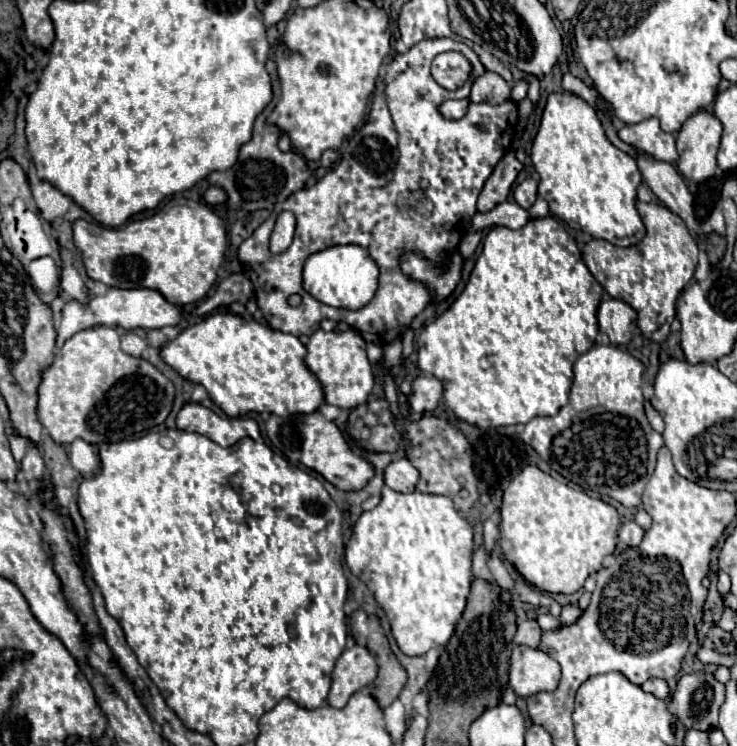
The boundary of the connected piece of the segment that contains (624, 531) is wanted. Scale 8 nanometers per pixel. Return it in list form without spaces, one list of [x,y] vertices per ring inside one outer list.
[[[627,520],[621,528],[619,528],[619,540],[627,546],[639,546],[639,542],[643,540],[645,532],[641,530],[641,526],[635,524],[635,520]]]

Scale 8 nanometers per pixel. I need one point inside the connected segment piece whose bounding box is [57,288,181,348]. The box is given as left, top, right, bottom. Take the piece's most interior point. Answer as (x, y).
(141, 307)

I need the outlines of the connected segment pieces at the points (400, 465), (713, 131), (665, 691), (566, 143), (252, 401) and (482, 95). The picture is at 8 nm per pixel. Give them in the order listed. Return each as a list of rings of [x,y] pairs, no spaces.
[[[397,458],[385,468],[385,484],[395,492],[413,492],[419,472],[407,458]]]
[[[697,110],[677,132],[677,170],[695,182],[715,176],[717,150],[721,140],[721,122],[707,110]]]
[[[653,678],[653,680],[647,680],[641,688],[643,688],[645,692],[657,696],[657,698],[663,698],[663,700],[669,698],[669,686],[667,686],[665,680],[657,680],[657,678]]]
[[[571,92],[547,96],[541,126],[531,148],[531,162],[541,176],[539,196],[547,200],[551,214],[571,228],[585,230],[593,238],[603,238],[615,246],[641,242],[645,226],[635,208],[637,186],[641,184],[637,162],[609,142],[595,108],[583,98]]]
[[[211,314],[199,324],[185,328],[173,342],[161,350],[161,358],[175,368],[183,378],[203,384],[211,400],[231,418],[247,412],[269,412],[281,418],[293,414],[311,414],[323,404],[323,388],[315,374],[305,364],[305,346],[293,334],[273,330],[255,320],[245,320],[235,314]]]
[[[485,72],[483,76],[473,80],[469,100],[471,102],[489,102],[489,104],[501,104],[511,96],[509,84],[499,74]]]

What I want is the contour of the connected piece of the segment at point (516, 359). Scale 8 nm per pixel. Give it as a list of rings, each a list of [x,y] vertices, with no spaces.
[[[545,216],[539,220],[529,220],[523,228],[511,230],[505,226],[495,226],[489,230],[483,242],[483,252],[475,262],[475,268],[469,276],[469,282],[465,290],[459,294],[459,298],[451,304],[449,310],[445,310],[437,320],[427,324],[423,332],[419,334],[419,368],[427,374],[433,374],[435,378],[441,380],[443,384],[443,394],[445,394],[445,404],[453,410],[453,414],[459,420],[465,420],[481,430],[487,428],[497,428],[497,426],[509,426],[509,424],[527,424],[535,416],[555,416],[559,408],[567,404],[569,398],[569,388],[573,382],[573,362],[585,354],[589,348],[595,346],[595,338],[599,332],[597,324],[597,308],[603,296],[603,286],[593,278],[589,268],[585,266],[581,252],[575,244],[575,240],[567,234],[565,226],[557,222],[553,216]]]

